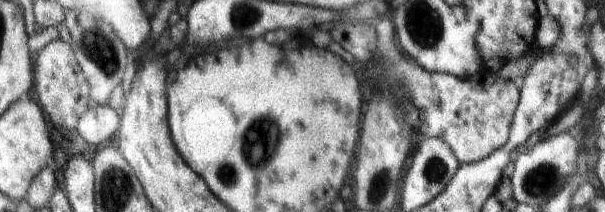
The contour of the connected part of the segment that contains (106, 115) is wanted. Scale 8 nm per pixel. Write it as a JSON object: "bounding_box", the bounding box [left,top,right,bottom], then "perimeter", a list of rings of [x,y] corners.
{"bounding_box":[75,105,120,148],"perimeter":[[[96,105],[89,107],[80,116],[75,129],[82,139],[98,148],[105,141],[115,141],[119,128],[120,113],[111,107]]]}

